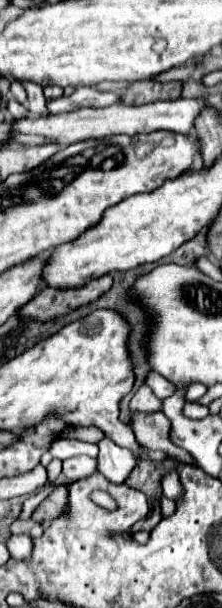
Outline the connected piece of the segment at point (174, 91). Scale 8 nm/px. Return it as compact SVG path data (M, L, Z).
M139 81L131 83L123 95L123 103L127 105L145 105L155 101L171 101L181 97L183 83L171 81L171 83L155 83L155 81Z

